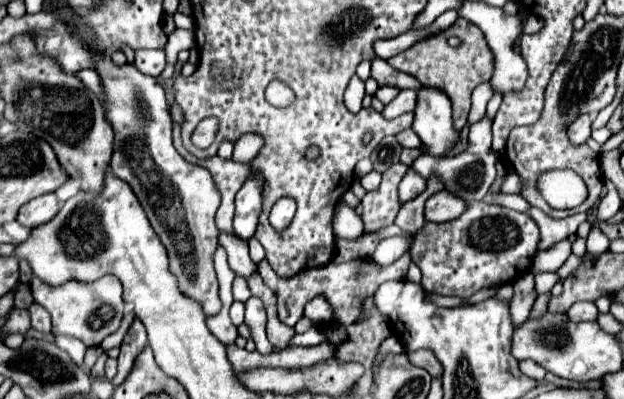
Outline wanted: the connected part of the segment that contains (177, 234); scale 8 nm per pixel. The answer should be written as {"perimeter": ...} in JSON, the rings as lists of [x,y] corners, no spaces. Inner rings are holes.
{"perimeter":[[[110,56],[108,60],[100,60],[98,74],[104,86],[104,100],[108,108],[108,120],[114,126],[114,152],[110,160],[112,172],[126,180],[134,194],[138,196],[154,232],[160,242],[168,250],[170,272],[176,276],[178,286],[184,296],[200,302],[206,308],[206,316],[216,316],[222,310],[222,302],[218,298],[218,280],[214,272],[214,252],[218,248],[218,228],[214,224],[216,210],[220,206],[220,190],[216,188],[212,174],[196,164],[188,164],[172,146],[172,118],[170,108],[164,96],[162,86],[156,78],[146,76],[136,70],[136,66],[114,66]]]}

